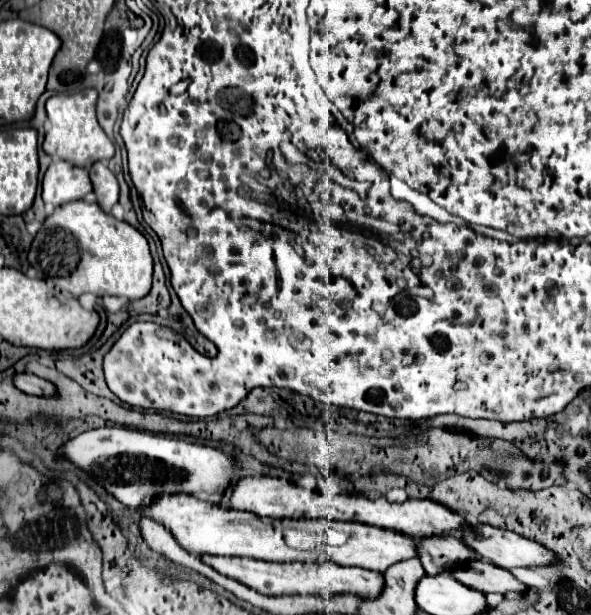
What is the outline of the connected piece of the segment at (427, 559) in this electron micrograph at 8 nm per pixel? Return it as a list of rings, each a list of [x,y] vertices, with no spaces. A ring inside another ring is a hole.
[[[430,535],[416,539],[416,553],[428,575],[444,573],[474,559],[474,553],[454,535]]]

